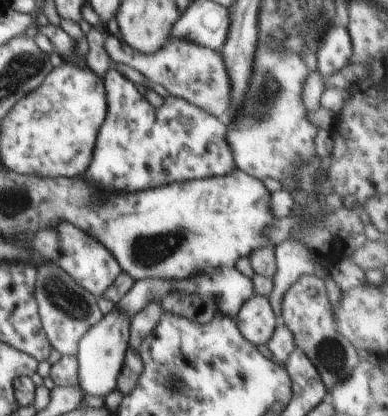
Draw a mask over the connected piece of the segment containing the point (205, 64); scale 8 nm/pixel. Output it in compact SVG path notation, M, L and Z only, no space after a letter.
M111 34L105 36L105 52L115 64L124 64L141 72L148 80L161 84L169 94L182 98L210 115L225 119L230 111L231 82L220 51L187 42L187 40L169 40L157 52L138 55L132 47L120 37Z

